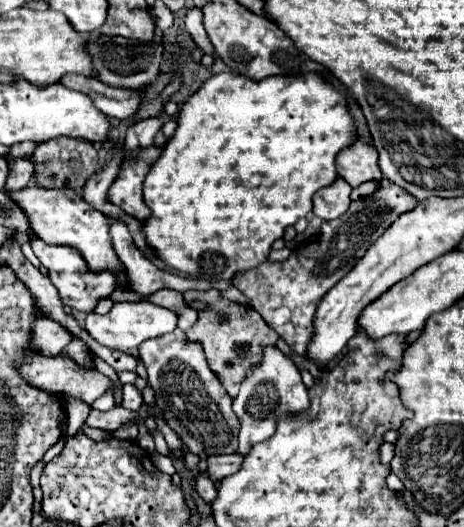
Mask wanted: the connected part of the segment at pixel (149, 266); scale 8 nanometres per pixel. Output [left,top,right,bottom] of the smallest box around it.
[110,219,212,297]

